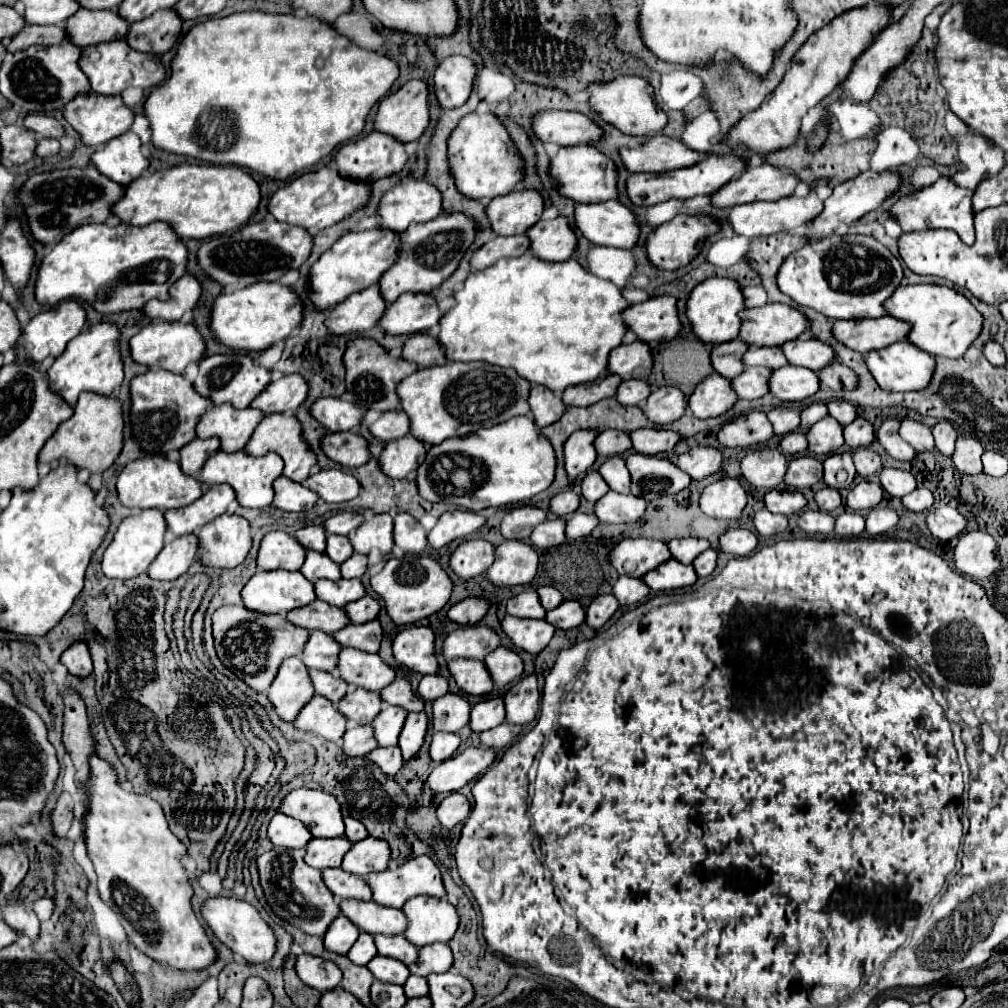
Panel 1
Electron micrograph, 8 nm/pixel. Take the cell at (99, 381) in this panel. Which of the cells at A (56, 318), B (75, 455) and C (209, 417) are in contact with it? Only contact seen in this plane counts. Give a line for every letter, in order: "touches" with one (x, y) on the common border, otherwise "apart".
A: touches (67, 343)
B: touches (93, 392)
C: apart

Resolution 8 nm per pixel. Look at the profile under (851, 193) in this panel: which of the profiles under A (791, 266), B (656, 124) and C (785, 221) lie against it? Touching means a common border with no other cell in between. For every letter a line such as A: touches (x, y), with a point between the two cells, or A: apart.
A: touches (823, 237)
B: apart
C: touches (817, 215)

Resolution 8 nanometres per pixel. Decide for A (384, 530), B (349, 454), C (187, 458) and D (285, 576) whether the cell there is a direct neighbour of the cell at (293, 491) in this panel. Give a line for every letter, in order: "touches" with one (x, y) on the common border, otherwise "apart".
A: apart
B: apart
C: apart
D: apart

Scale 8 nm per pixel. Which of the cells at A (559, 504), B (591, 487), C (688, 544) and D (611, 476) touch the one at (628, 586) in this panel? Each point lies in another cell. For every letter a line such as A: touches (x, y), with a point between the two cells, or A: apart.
A: apart
B: apart
C: apart
D: apart

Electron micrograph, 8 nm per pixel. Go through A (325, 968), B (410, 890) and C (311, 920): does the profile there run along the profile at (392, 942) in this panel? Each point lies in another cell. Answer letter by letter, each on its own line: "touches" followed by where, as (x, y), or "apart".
A: apart
B: apart
C: apart

